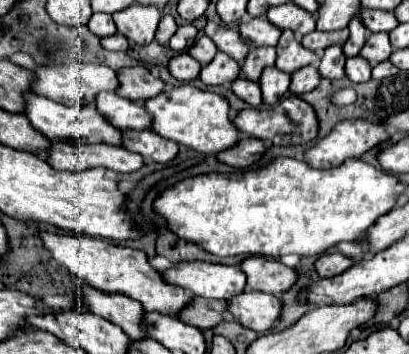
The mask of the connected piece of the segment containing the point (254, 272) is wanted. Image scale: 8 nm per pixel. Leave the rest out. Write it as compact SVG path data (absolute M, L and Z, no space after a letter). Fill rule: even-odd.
M249 257L239 267L247 275L249 289L273 293L273 295L281 295L289 291L299 277L295 269L283 265L281 261L265 259L265 257Z

